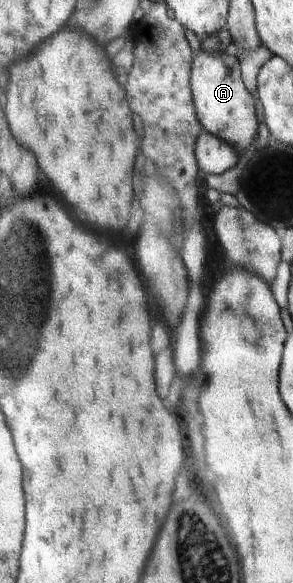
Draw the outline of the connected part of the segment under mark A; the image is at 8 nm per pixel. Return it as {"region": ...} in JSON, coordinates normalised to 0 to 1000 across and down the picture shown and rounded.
{"region":[[[686,86],[659,106],[659,158],[672,192],[700,223],[802,250],[829,264],[870,233],[884,237],[884,196],[870,168],[829,141],[823,110],[802,87],[747,96]]]}

